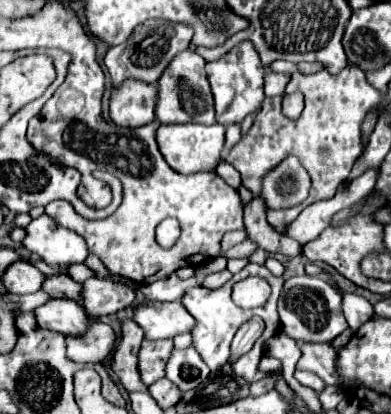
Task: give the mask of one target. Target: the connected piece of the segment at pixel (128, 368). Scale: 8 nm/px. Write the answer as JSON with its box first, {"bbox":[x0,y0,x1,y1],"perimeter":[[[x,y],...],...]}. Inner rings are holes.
{"bbox":[110,320,146,392],"perimeter":[[[122,320],[120,322],[120,340],[118,340],[116,350],[112,352],[110,368],[128,392],[146,390],[142,386],[140,374],[136,370],[136,354],[138,354],[142,338],[144,338],[144,332],[134,320]]]}

